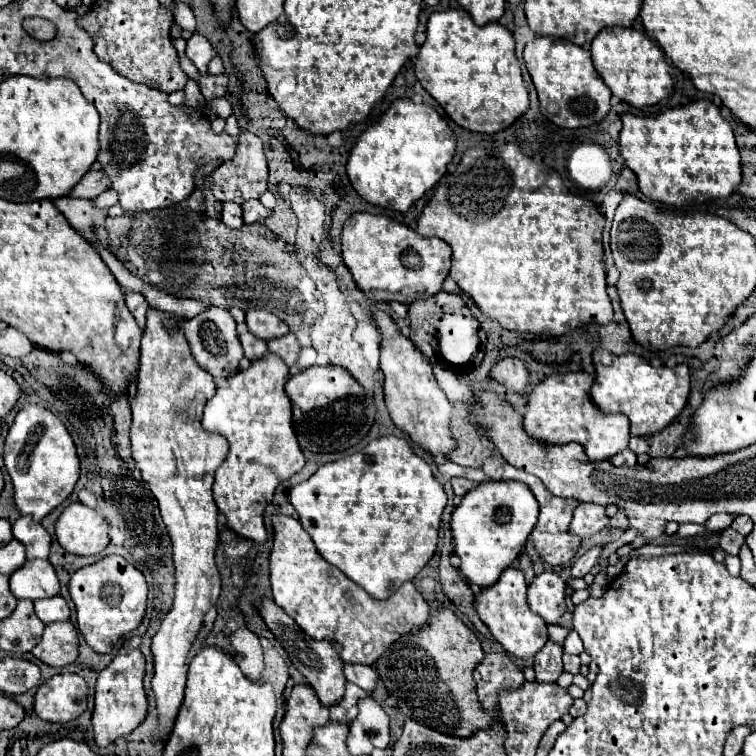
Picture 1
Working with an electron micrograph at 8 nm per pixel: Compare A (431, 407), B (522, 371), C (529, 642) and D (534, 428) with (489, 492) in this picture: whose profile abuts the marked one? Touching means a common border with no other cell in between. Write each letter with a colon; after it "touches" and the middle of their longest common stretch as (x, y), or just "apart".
A: apart
B: apart
C: touches (495, 581)
D: apart

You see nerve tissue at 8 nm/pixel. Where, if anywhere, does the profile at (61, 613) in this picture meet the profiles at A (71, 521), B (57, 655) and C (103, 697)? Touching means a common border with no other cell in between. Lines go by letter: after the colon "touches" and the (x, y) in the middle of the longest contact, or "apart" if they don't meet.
A: apart
B: touches (56, 621)
C: apart

